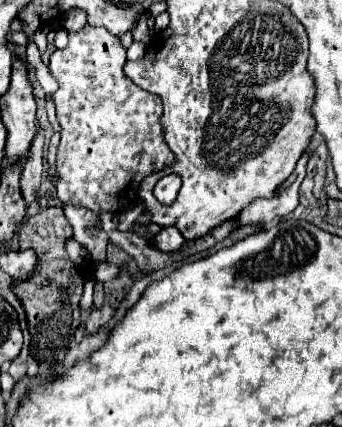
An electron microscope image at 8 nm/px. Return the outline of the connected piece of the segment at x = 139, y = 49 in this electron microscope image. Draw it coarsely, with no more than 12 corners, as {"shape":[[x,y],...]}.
{"shape":[[134,41],[127,49],[127,59],[136,61],[146,54],[148,46]]}

